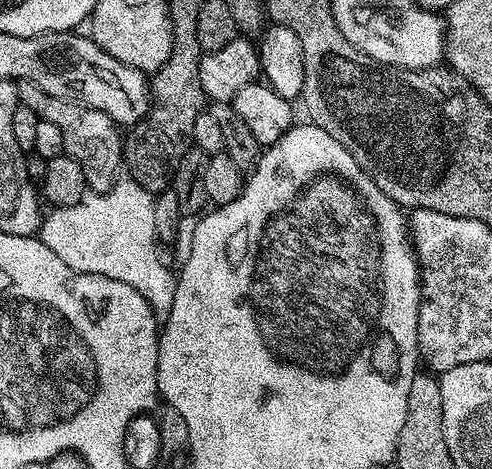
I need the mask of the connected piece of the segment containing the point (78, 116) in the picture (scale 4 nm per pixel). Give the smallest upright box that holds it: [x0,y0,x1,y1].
[17,80,125,192]

